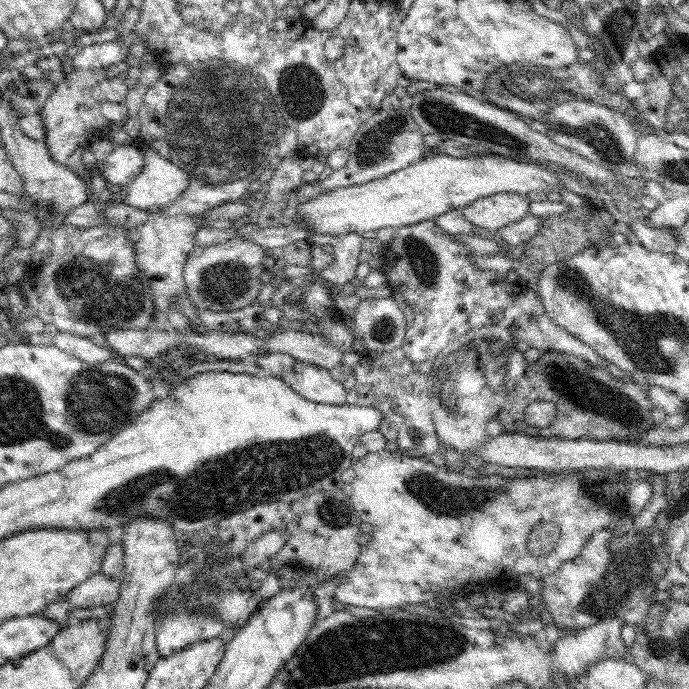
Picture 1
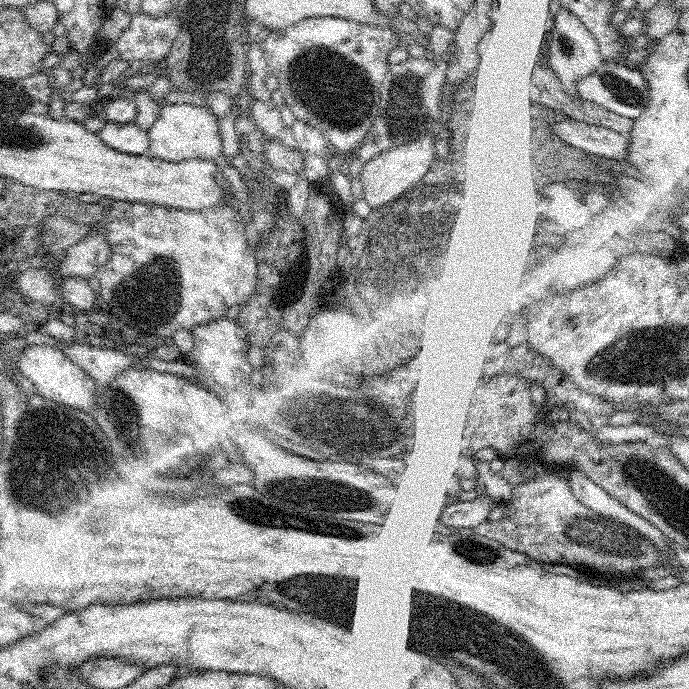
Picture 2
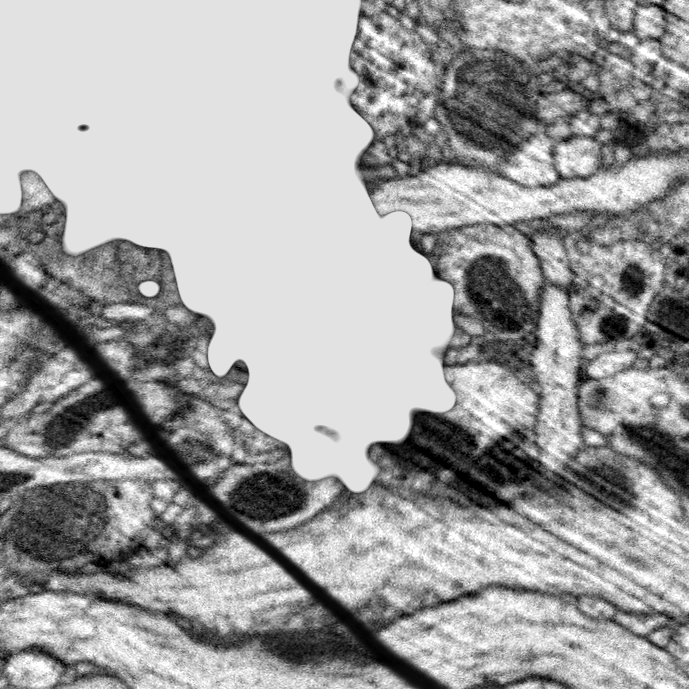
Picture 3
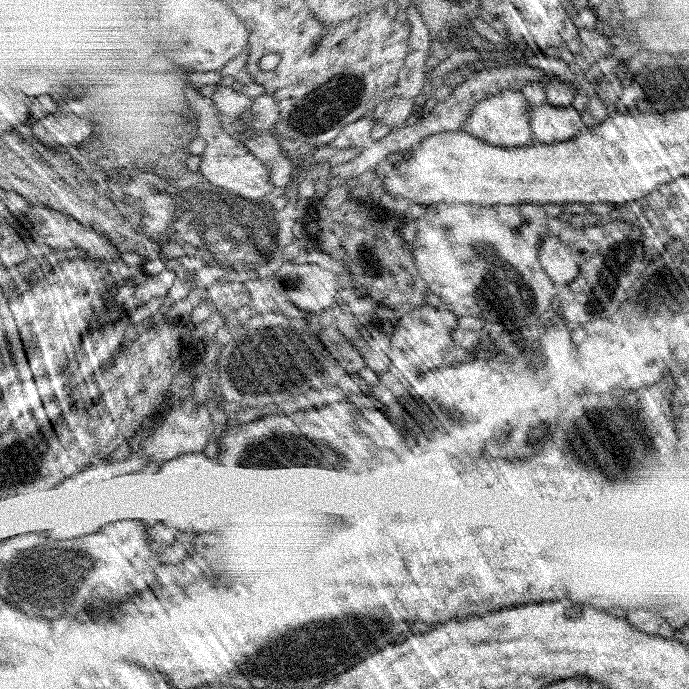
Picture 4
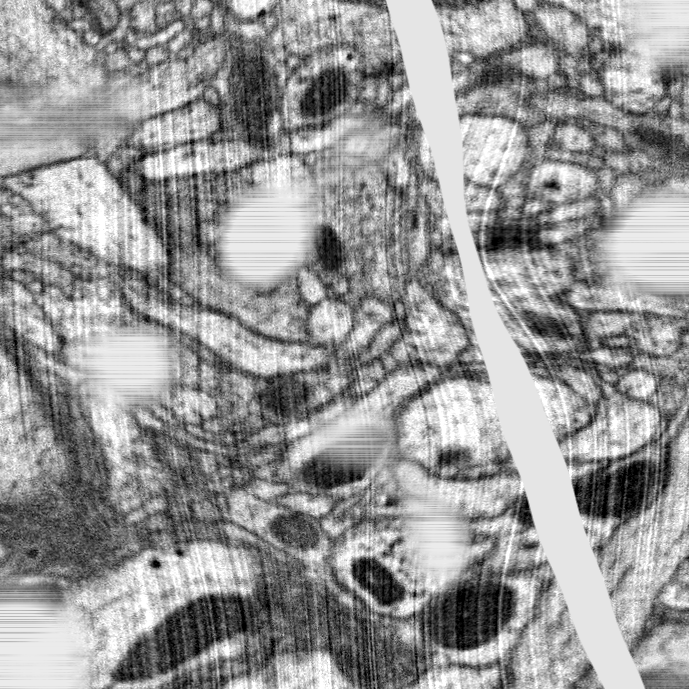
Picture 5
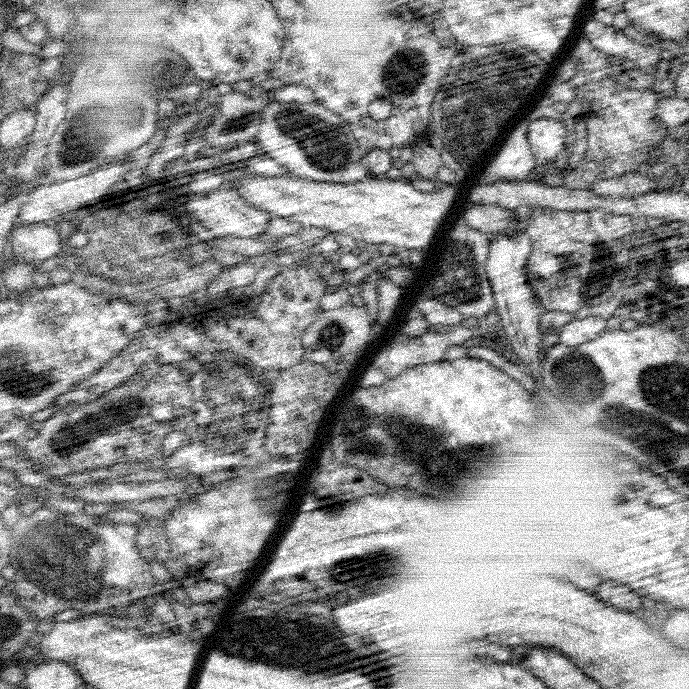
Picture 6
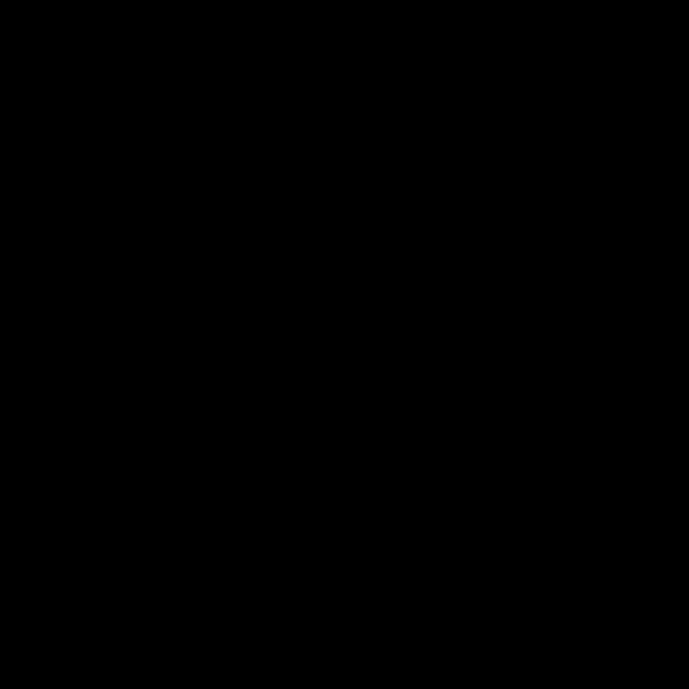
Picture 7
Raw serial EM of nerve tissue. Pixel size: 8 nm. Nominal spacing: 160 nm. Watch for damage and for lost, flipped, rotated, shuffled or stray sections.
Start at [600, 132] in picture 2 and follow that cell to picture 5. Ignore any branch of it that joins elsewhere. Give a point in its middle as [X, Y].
[191, 123]

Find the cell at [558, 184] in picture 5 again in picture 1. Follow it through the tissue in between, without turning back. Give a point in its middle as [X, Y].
[123, 165]

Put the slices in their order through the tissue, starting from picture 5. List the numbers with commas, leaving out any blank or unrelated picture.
5, 2, 4, 3, 6, 1

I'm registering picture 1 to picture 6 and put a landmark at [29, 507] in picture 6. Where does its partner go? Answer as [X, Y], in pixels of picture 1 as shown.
[663, 504]

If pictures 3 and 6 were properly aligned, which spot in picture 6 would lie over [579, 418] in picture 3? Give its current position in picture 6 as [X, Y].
[565, 399]

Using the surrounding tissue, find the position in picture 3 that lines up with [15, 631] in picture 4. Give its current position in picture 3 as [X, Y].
[28, 567]

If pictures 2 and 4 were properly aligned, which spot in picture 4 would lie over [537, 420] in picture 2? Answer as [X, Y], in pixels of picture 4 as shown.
[126, 388]

